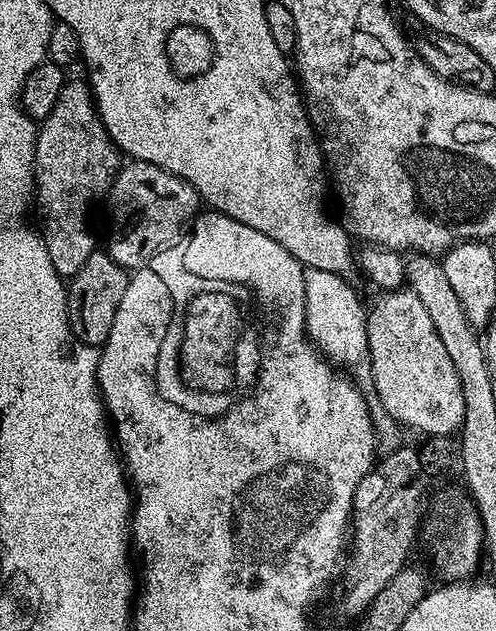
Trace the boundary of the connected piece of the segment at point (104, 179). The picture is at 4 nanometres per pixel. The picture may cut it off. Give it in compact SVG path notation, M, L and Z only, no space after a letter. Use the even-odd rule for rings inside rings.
M66 81L52 111L41 120L34 154L36 211L42 218L42 243L52 257L56 273L73 277L96 250L86 218L98 198L105 196L120 170L120 152L104 129L94 106L89 82Z

